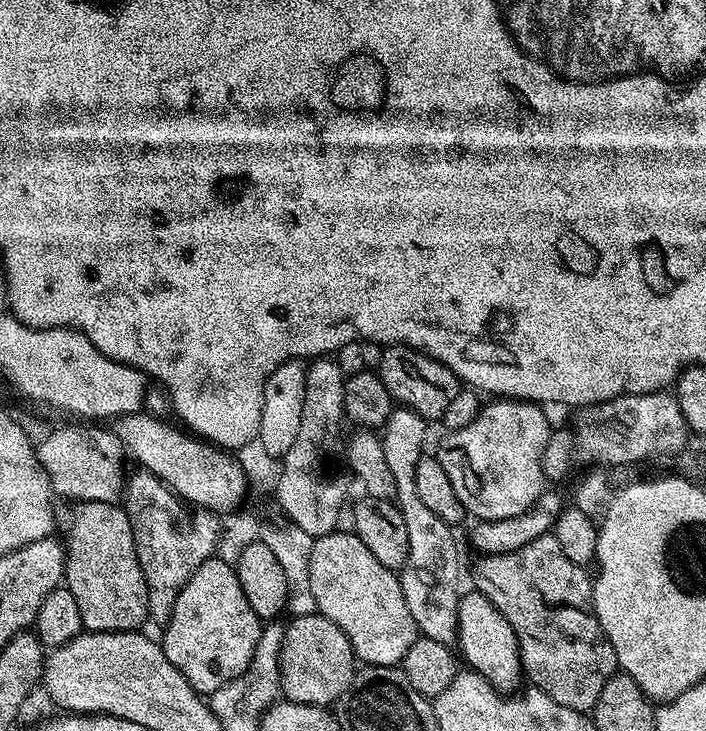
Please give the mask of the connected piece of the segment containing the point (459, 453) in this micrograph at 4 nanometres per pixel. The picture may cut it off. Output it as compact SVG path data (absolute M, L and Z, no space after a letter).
M496 398L491 402L485 403L480 409L480 413L471 420L466 426L462 426L462 430L454 430L445 435L445 440L440 444L440 452L438 451L438 459L442 462L442 470L446 470L446 478L450 478L450 486L454 486L454 494L458 494L458 498L462 502L465 513L471 514L476 520L497 520L498 518L514 518L518 514L527 512L529 508L535 505L537 498L540 497L542 489L545 487L546 481L542 474L542 450L546 450L546 442L548 441L548 433L550 425L548 425L548 416L543 407L538 404L531 403L526 400L513 400L511 398Z

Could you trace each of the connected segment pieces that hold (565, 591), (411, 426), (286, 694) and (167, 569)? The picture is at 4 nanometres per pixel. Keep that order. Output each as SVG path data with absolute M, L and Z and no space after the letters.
M549 534L534 538L534 542L526 542L513 552L485 555L472 572L476 579L475 591L481 592L500 611L518 638L520 667L527 683L550 694L554 702L562 702L562 706L570 706L570 710L585 714L595 708L602 686L606 686L608 679L618 671L614 646L606 638L592 608L594 580L590 572L588 576L588 571L585 565L570 562L570 558L562 554L556 535Z
M393 407L390 418L379 433L379 442L386 463L390 466L396 491L394 503L406 522L408 539L408 558L404 567L399 569L402 598L406 598L406 607L410 609L410 618L414 618L416 631L420 636L434 638L434 642L452 646L457 643L458 606L462 595L460 588L460 548L456 545L453 525L442 522L422 502L414 483L414 470L421 456L425 455L424 435L430 428L429 421L409 408Z
M319 614L298 616L289 621L280 651L280 696L295 704L319 708L335 705L358 671L358 661L346 634L342 634L330 618Z
M136 470L136 473L127 477L122 495L122 507L130 518L130 530L134 534L134 550L138 554L138 566L142 566L142 574L148 591L148 620L157 626L167 624L172 616L172 607L182 590L182 586L202 566L202 562L213 559L216 555L221 517L215 512L196 510L191 516L183 512L181 501L155 474L145 470Z

